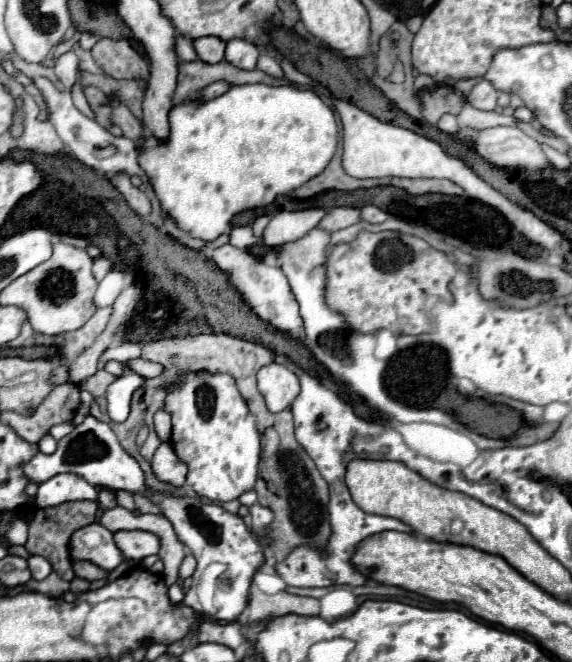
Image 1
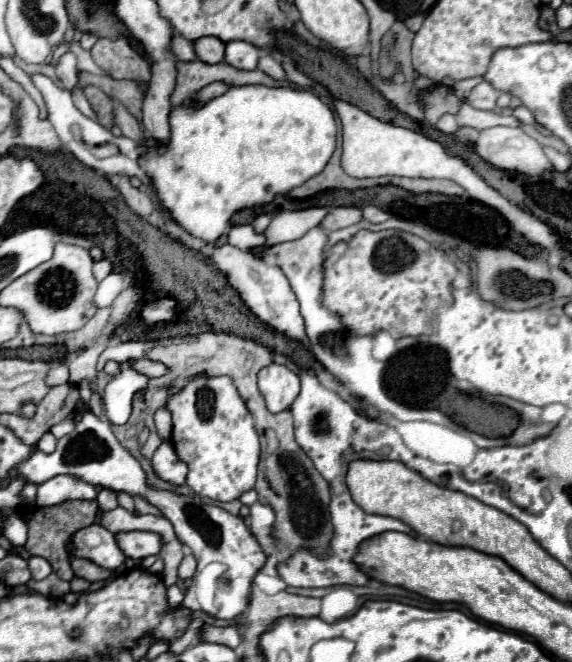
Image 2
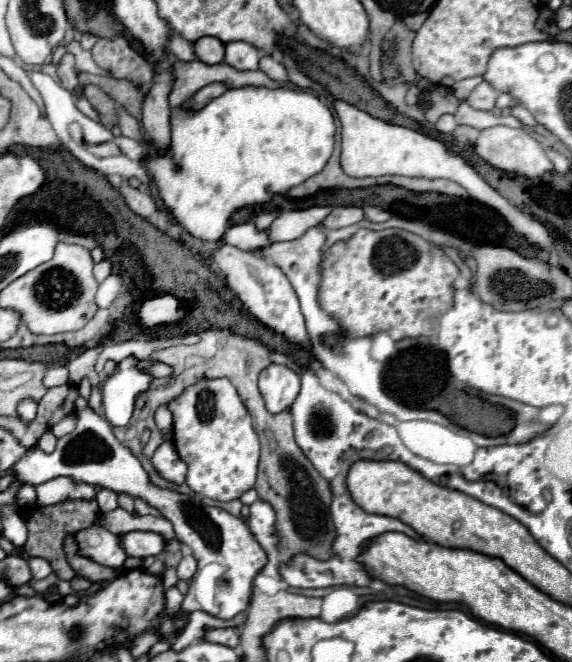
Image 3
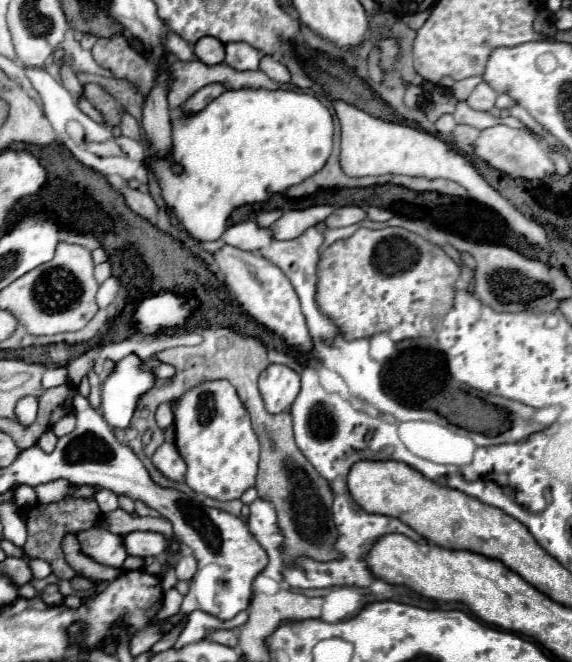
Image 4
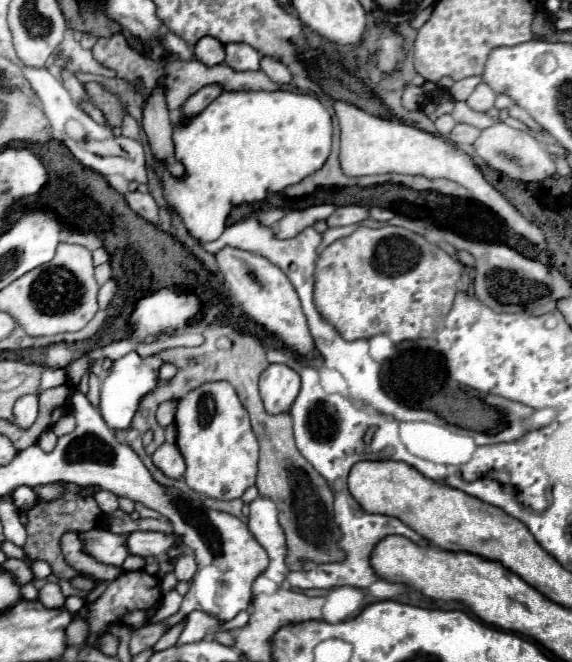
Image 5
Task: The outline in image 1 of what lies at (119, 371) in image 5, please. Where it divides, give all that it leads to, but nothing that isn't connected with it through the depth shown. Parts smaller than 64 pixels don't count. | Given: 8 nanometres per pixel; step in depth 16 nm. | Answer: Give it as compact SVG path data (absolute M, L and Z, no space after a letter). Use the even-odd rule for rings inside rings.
M128 370L122 376L118 376L116 382L112 382L108 386L108 394L106 394L106 400L108 400L108 416L114 422L124 422L128 418L132 394L134 394L136 388L140 388L140 384L144 384L144 380L146 378L142 378L136 372Z

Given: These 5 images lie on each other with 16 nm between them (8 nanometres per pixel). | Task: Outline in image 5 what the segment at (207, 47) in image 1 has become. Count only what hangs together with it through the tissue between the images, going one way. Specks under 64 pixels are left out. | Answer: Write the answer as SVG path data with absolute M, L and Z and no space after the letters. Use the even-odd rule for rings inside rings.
M206 36L196 42L194 54L200 62L204 62L208 66L216 66L216 64L224 62L224 44L212 36Z

